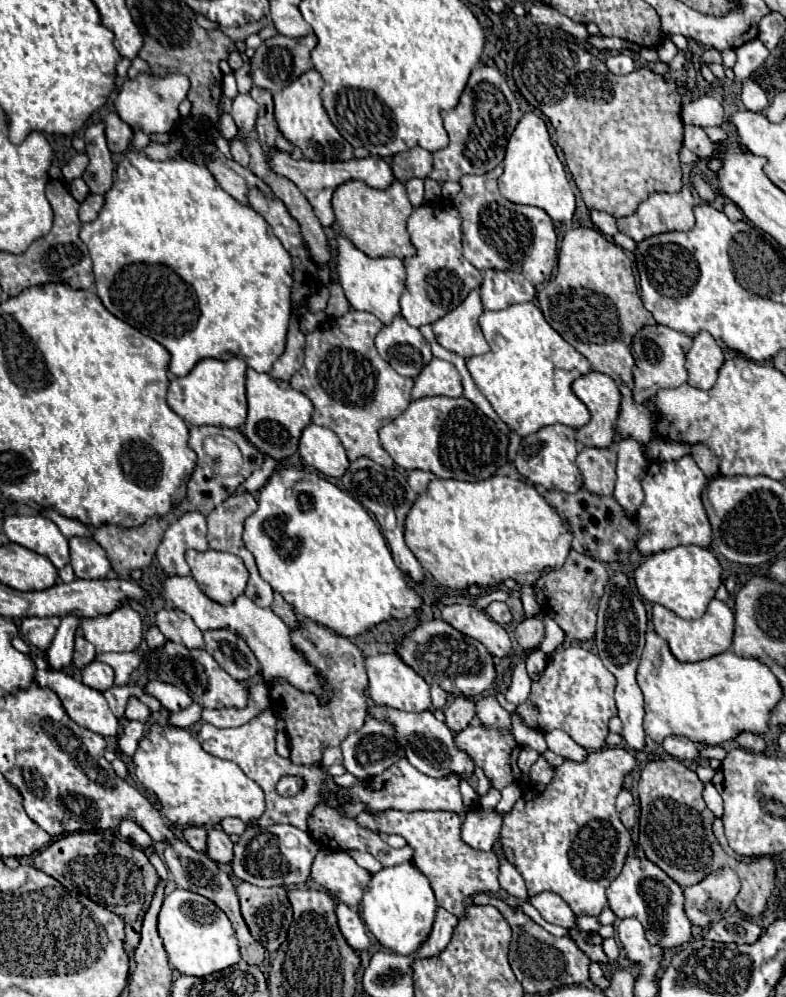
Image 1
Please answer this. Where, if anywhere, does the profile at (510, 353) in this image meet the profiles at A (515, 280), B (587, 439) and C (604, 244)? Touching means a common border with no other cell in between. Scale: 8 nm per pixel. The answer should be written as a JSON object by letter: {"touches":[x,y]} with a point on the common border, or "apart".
{"A":{"touches":[510,306]},"B":{"touches":[581,400]},"C":{"touches":[562,336]}}

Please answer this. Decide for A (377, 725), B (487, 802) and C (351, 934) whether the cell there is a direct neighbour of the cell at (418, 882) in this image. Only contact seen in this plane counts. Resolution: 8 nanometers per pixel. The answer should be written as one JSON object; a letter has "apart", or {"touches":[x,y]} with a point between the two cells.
{"A":"apart","B":"apart","C":{"touches":[362,918]}}

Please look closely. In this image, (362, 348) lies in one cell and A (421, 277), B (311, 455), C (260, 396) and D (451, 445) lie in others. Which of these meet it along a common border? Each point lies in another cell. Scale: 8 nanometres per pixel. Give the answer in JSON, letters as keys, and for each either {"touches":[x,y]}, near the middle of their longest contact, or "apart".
{"A":"apart","B":{"touches":[337,436]},"C":{"touches":[305,396]},"D":{"touches":[379,439]}}

